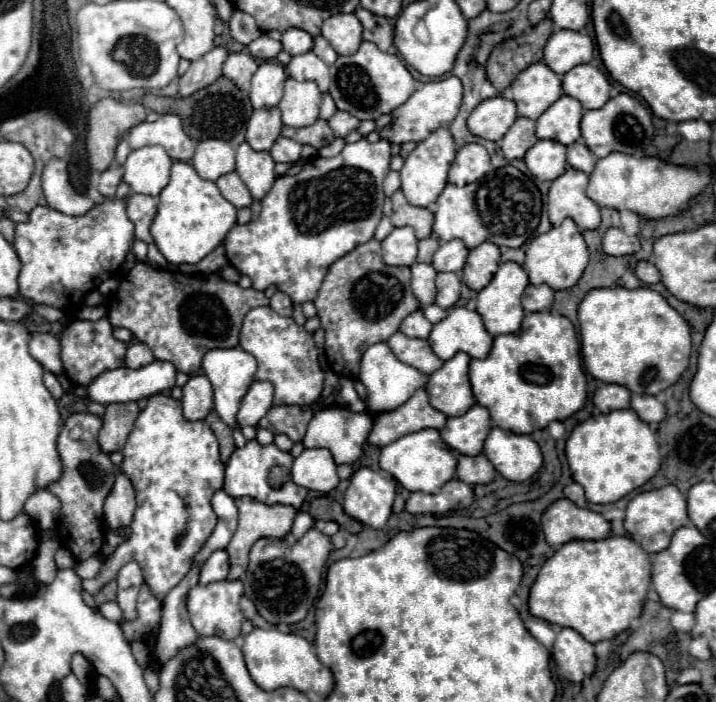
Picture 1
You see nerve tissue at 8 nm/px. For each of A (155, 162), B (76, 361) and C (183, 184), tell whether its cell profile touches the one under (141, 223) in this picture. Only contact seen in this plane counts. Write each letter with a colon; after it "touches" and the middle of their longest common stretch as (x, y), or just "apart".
A: touches (144, 194)
B: apart
C: touches (153, 220)

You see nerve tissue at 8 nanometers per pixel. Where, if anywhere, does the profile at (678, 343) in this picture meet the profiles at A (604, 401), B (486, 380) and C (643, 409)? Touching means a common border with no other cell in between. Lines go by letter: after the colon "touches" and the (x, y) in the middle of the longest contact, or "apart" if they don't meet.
A: touches (618, 384)
B: touches (581, 357)
C: touches (644, 393)

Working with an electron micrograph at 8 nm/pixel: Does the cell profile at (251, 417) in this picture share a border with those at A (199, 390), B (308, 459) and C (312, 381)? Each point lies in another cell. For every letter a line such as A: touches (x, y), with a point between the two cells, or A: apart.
A: apart
B: apart
C: touches (272, 386)

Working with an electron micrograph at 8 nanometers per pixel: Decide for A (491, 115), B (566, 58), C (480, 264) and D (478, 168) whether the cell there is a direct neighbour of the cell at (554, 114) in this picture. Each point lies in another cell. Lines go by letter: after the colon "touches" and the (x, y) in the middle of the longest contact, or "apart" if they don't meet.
A: apart
B: apart
C: apart
D: apart

